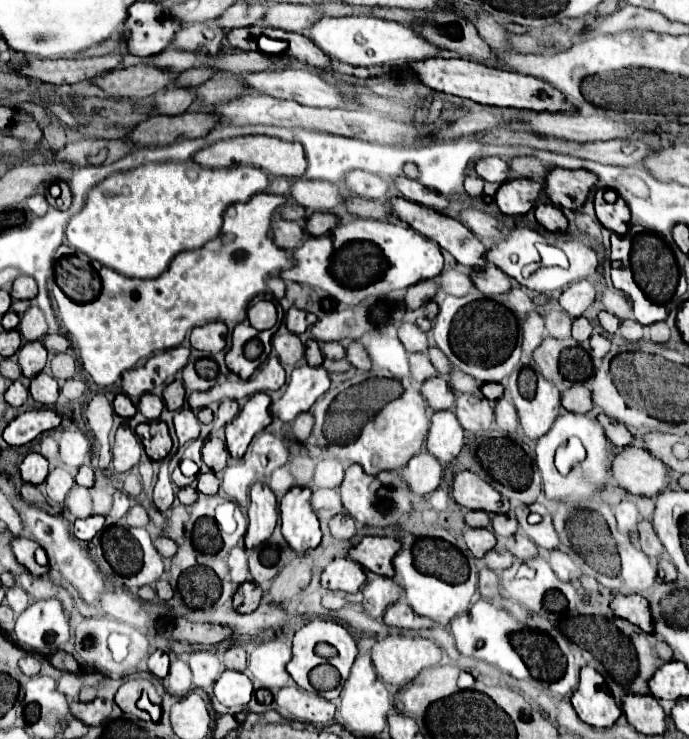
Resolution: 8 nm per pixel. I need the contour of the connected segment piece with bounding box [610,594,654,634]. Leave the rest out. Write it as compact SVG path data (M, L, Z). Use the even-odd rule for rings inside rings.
M618 596L612 600L612 610L616 616L640 626L644 632L654 634L652 630L652 614L650 614L650 606L648 600L642 596Z

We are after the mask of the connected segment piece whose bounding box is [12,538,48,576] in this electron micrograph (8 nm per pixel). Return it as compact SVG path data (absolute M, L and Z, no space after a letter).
M14 538L12 540L12 550L16 554L16 560L32 574L32 576L42 576L48 574L46 566L40 566L34 558L34 552L38 550L38 544L28 538Z

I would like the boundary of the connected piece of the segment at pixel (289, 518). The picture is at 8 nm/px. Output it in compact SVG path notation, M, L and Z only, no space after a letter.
M294 486L280 500L280 518L282 518L282 534L292 550L304 552L308 548L316 548L320 544L320 524L310 506L310 488Z

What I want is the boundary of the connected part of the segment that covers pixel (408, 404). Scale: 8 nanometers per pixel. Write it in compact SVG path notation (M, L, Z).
M402 378L400 380L404 386L404 394L398 396L396 400L390 400L388 404L384 404L374 420L368 420L362 430L358 432L358 436L354 438L354 442L348 442L346 446L338 446L342 450L338 450L338 458L348 460L348 462L358 462L366 474L378 474L382 470L396 470L396 468L404 468L408 464L408 460L418 454L426 442L426 432L430 428L430 418L426 416L428 404L420 392L420 388L410 380L410 378Z

